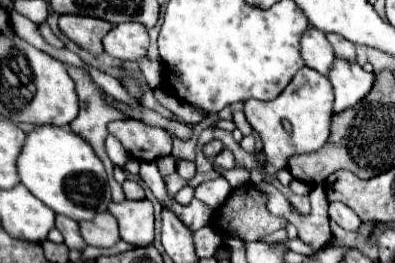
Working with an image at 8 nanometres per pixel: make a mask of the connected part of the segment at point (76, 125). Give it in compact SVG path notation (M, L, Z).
M69 68L69 76L75 80L77 96L79 96L79 116L69 124L69 128L71 128L73 134L81 136L83 140L87 140L87 142L91 144L91 148L95 150L95 154L99 156L99 160L105 164L113 200L115 200L115 202L121 202L121 200L125 200L125 196L123 196L121 184L117 184L115 178L113 178L113 162L111 162L111 160L107 158L107 154L105 154L105 138L107 138L107 124L113 122L113 120L125 120L125 114L123 114L123 112L117 112L115 108L111 108L109 104L105 104L105 100L101 98L101 88L91 82L91 78L87 76L87 72L83 72L83 70L79 70L79 68Z

